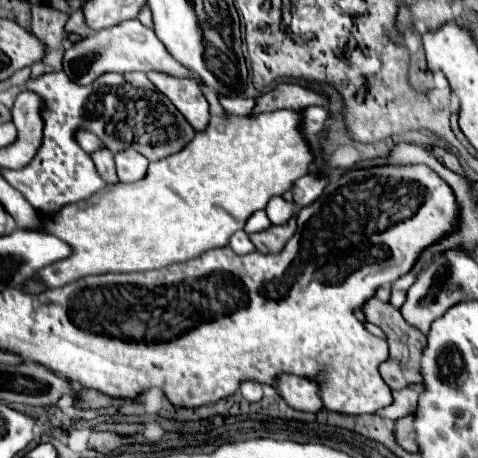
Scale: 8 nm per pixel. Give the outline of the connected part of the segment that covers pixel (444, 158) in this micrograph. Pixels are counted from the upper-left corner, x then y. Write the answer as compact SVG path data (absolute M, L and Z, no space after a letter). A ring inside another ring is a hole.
M439 148L439 152L435 150L435 156L439 158L439 162L443 162L443 164L445 164L445 168L449 168L449 170L453 170L453 172L461 170L461 164L459 164L459 160L455 158L455 154L445 152L445 150L441 150L441 148Z

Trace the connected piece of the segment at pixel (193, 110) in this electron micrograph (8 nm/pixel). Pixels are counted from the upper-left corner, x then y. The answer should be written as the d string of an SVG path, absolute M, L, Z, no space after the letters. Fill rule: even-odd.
M149 72L147 76L149 76L149 80L175 104L175 108L189 120L189 124L191 124L197 132L201 132L201 130L207 126L207 122L209 122L209 102L205 100L205 96L203 96L199 84L197 84L193 78L183 78L183 80L179 80L179 78L175 78L175 76L163 76L163 72Z

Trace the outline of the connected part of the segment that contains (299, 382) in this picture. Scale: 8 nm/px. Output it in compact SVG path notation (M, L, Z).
M283 374L277 376L273 388L295 410L319 412L323 408L317 380L307 380L295 374Z

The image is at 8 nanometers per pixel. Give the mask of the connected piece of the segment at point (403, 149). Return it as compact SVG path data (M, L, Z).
M397 144L391 156L383 158L385 164L425 164L433 168L433 156L429 156L421 146L415 144Z

